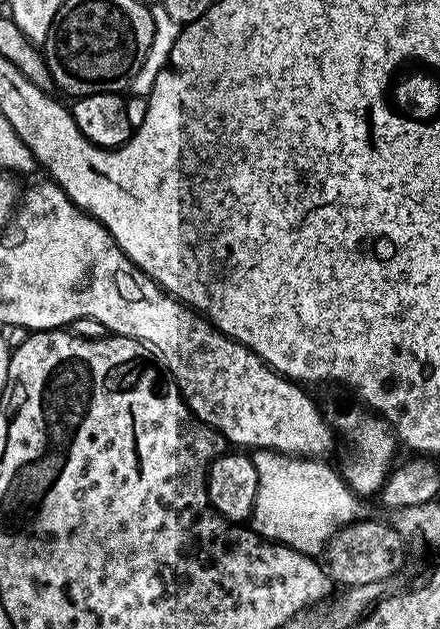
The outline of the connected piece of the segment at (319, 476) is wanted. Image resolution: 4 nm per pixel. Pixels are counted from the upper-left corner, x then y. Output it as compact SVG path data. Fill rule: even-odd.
M255 450L252 458L258 478L252 527L263 539L268 539L271 543L283 543L305 555L317 556L318 550L321 547L323 550L334 538L335 533L359 518L359 496L355 495L354 490L346 484L341 474L337 470L333 471L321 458L282 455L279 451L260 450Z

